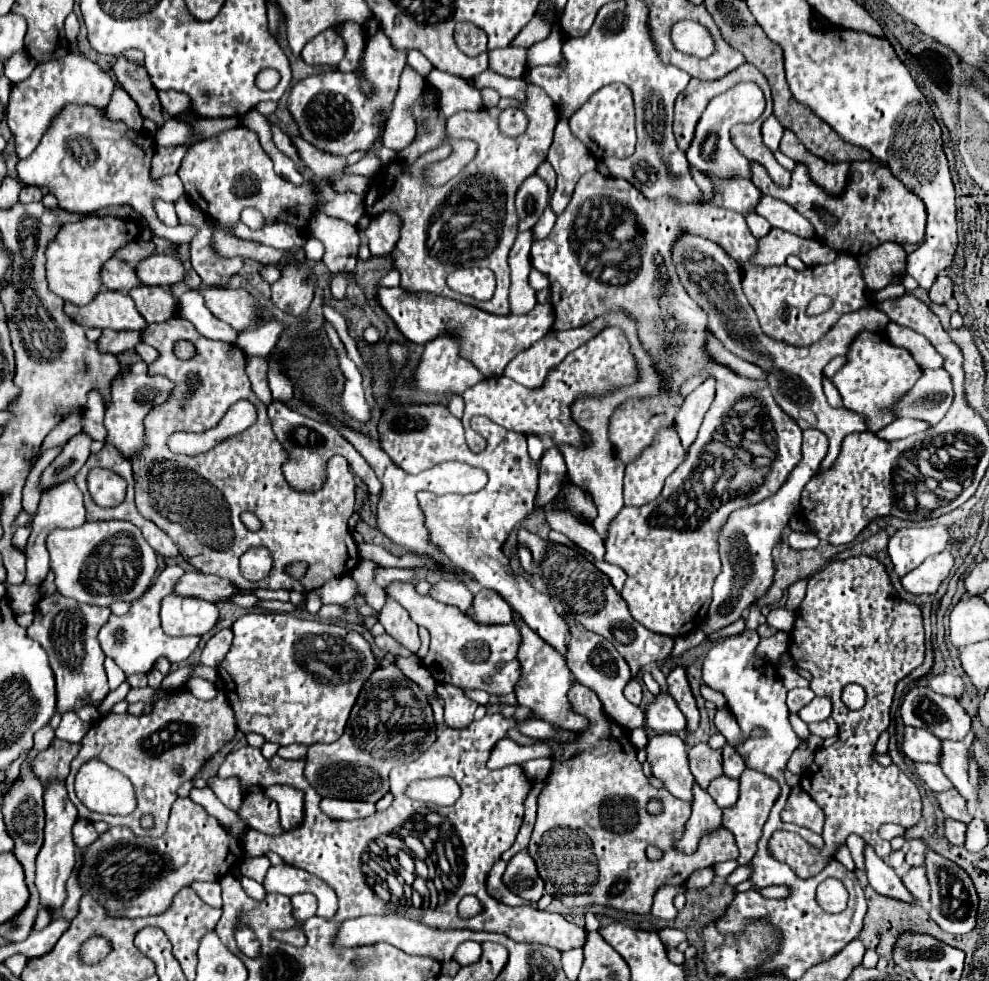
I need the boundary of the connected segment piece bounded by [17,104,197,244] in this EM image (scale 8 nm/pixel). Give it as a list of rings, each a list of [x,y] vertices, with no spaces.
[[[69,104],[45,132],[37,150],[29,158],[19,160],[17,174],[27,186],[47,186],[49,192],[57,196],[59,206],[69,212],[93,212],[97,208],[127,204],[147,220],[153,234],[177,244],[189,244],[197,233],[194,226],[180,225],[179,229],[165,226],[153,212],[155,198],[175,202],[179,194],[183,194],[179,178],[149,178],[153,152],[153,136],[145,132],[135,134],[127,126],[107,120],[99,108]]]

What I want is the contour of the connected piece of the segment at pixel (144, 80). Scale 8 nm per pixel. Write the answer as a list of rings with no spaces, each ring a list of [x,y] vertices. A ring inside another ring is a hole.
[[[117,56],[113,72],[115,72],[117,82],[137,102],[141,116],[149,118],[157,126],[161,126],[165,120],[163,120],[163,114],[161,114],[161,104],[159,104],[159,98],[157,98],[157,90],[153,88],[147,70],[127,62],[123,56]]]

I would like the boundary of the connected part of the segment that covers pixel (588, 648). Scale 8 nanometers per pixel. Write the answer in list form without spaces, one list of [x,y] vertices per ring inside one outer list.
[[[567,618],[567,622],[569,622],[569,628],[571,628],[571,642],[569,642],[569,652],[567,652],[567,666],[569,666],[571,674],[573,674],[573,678],[597,692],[597,696],[603,702],[603,708],[605,708],[607,716],[615,724],[619,724],[619,726],[623,726],[627,730],[643,728],[643,724],[645,724],[643,710],[639,706],[633,706],[631,702],[627,702],[625,696],[623,696],[623,688],[631,680],[631,672],[629,672],[629,666],[625,662],[625,658],[603,636],[585,630],[581,624],[577,624],[577,622],[573,622],[569,618]]]

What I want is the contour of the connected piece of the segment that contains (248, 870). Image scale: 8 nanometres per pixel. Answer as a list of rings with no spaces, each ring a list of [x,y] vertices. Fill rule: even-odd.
[[[259,856],[259,858],[245,858],[241,864],[241,874],[247,878],[253,878],[255,882],[263,882],[265,872],[269,870],[271,862],[267,856]]]

